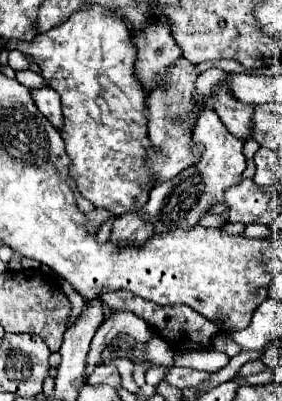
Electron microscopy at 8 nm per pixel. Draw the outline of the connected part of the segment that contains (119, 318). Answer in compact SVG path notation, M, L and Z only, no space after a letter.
M113 312L97 330L93 342L91 342L91 350L87 354L87 368L85 368L85 380L93 374L93 370L103 362L103 350L111 344L113 338L117 338L117 334L127 334L137 342L147 342L151 338L151 330L149 326L145 326L145 322L141 322L141 318L137 318L135 314L129 312Z

